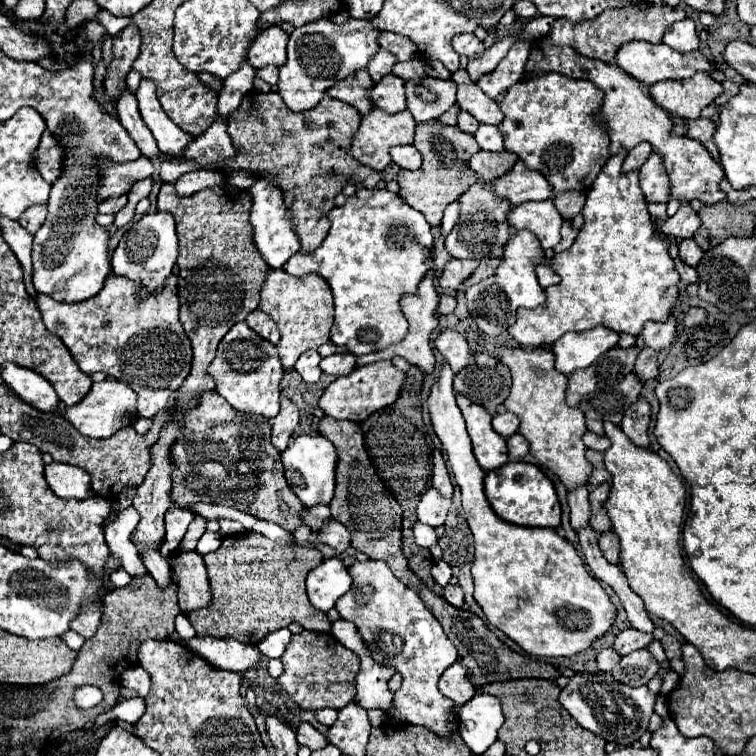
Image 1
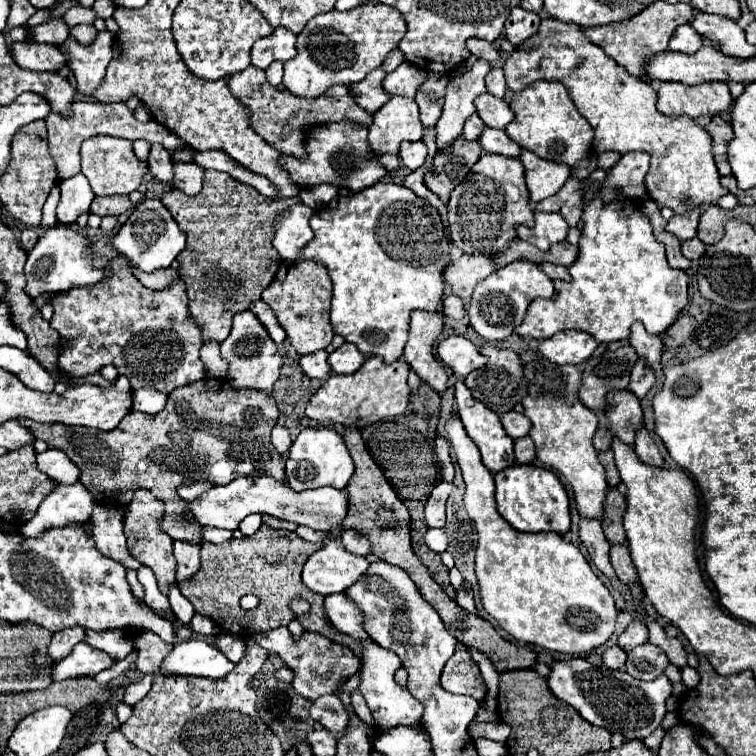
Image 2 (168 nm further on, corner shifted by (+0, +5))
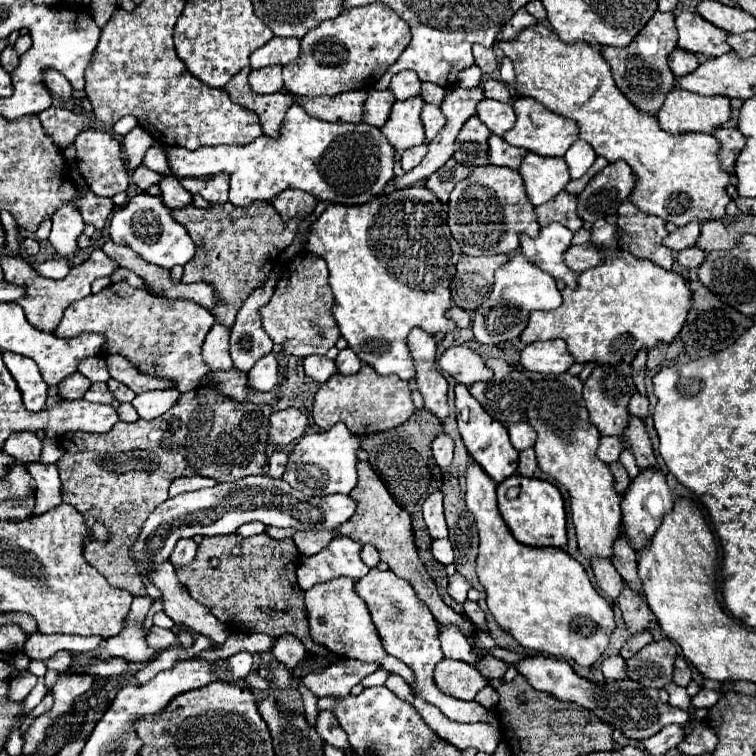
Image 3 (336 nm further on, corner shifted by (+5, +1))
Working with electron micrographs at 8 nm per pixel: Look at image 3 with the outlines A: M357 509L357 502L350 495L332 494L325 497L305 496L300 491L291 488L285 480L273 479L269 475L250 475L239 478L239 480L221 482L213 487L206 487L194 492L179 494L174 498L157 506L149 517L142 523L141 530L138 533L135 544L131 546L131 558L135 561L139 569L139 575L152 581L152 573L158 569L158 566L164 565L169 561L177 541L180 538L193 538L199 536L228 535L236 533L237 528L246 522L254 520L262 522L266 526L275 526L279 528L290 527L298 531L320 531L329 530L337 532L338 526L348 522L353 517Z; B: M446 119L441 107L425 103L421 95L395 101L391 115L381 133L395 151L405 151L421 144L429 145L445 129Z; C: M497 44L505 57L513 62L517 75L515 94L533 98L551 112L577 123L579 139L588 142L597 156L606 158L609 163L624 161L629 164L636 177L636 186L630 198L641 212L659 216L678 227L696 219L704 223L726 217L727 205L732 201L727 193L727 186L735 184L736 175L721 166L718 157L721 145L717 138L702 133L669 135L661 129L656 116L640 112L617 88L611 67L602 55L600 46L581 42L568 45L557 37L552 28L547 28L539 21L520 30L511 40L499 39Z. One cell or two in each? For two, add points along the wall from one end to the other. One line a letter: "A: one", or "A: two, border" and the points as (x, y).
A: one
B: two, border (426, 103), (420, 111), (425, 133), (424, 142)
C: one

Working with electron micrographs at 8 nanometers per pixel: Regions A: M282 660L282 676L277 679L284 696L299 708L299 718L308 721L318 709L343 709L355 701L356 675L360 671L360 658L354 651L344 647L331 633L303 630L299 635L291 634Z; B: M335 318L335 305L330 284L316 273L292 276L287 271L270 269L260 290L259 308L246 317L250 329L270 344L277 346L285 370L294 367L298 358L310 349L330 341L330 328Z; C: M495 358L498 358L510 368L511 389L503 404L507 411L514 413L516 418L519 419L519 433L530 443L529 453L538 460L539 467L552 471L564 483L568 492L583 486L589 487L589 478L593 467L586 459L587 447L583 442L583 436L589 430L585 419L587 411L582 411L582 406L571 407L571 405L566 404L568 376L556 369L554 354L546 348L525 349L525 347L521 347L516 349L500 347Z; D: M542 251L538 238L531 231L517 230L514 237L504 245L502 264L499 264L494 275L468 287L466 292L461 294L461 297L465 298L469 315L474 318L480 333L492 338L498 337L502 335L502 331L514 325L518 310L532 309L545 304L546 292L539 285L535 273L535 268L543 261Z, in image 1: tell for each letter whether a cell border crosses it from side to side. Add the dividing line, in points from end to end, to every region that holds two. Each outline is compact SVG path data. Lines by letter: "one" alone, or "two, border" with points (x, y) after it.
A: one
B: two, border (259, 308), (272, 319), (279, 330), (280, 337), (276, 343), (277, 345)
C: one
D: one

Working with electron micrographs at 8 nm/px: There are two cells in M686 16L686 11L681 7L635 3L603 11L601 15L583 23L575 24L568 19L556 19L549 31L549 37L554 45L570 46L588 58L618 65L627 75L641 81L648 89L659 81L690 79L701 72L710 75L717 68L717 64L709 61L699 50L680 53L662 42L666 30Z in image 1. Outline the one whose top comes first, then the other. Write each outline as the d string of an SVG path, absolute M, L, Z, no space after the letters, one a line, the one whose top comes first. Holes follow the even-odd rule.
M635 3L627 7L603 11L594 19L583 23L571 23L568 19L556 19L549 31L551 43L560 46L570 46L578 53L588 58L615 64L616 54L620 47L631 41L645 41L652 45L658 45L666 30L677 21L682 21L687 16L681 7L669 7L665 5L653 5L653 3Z
M631 41L620 47L616 54L615 64L623 69L633 79L641 81L646 89L659 81L690 79L698 73L704 72L710 75L717 68L712 60L709 61L699 50L691 53L680 53L666 46L664 43L652 45L645 41Z

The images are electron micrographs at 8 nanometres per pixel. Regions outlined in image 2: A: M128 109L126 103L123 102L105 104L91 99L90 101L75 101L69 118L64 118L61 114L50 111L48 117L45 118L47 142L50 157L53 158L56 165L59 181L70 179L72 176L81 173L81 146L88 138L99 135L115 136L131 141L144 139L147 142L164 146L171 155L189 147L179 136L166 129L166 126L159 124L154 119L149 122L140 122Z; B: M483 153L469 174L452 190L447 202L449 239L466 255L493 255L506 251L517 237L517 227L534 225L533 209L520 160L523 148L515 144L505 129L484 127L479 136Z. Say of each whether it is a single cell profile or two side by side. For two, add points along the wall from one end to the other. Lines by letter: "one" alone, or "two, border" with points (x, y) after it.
A: one
B: two, border (483, 153), (491, 152), (519, 157)

